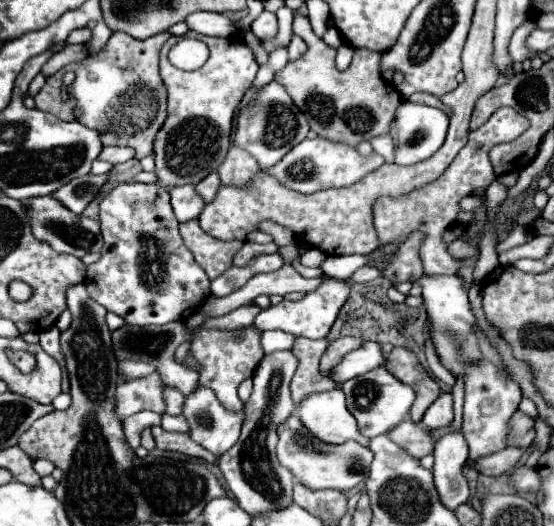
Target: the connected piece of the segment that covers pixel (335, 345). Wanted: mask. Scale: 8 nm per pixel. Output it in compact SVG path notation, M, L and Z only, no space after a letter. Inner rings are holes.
M338 337L336 341L332 341L320 361L320 371L326 375L336 363L338 359L342 359L348 351L358 349L360 345L364 345L364 341L360 337Z

